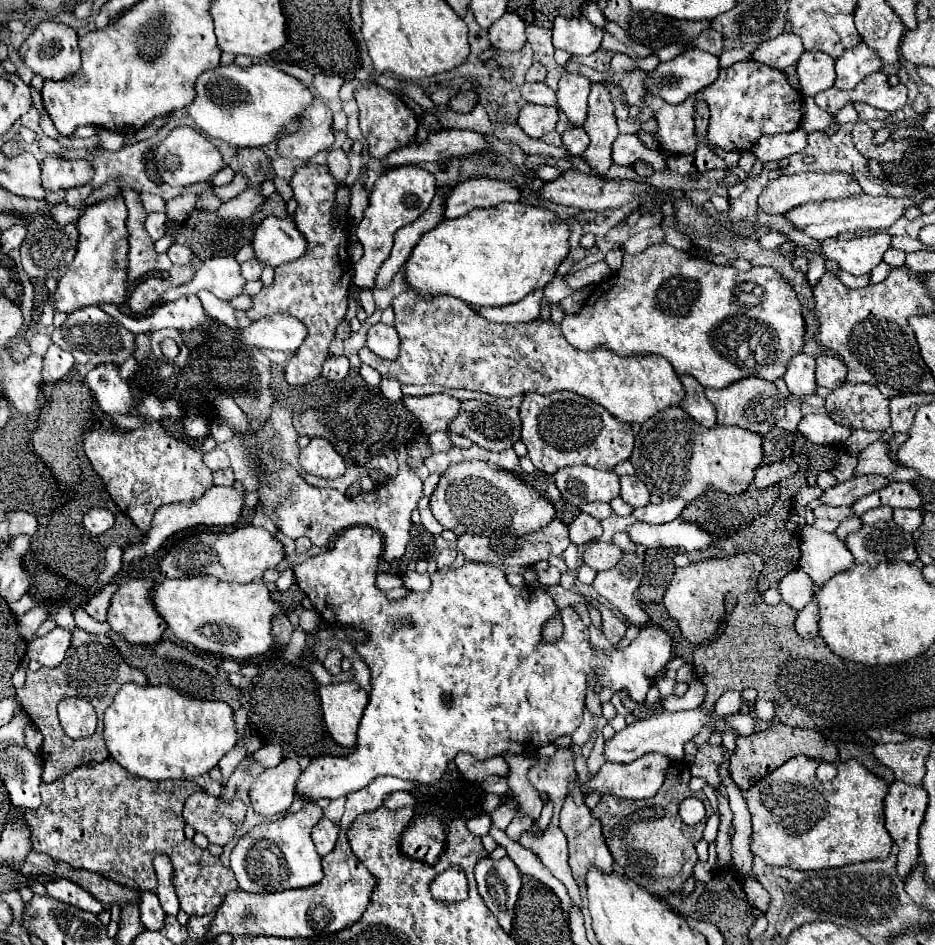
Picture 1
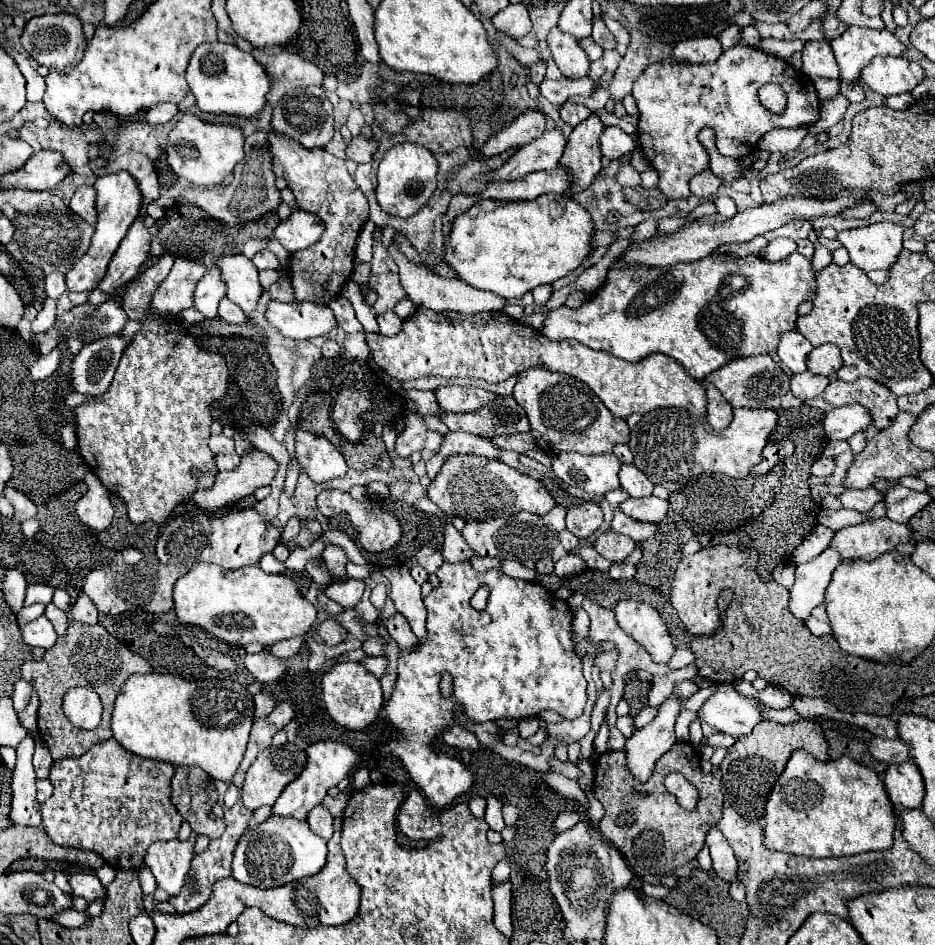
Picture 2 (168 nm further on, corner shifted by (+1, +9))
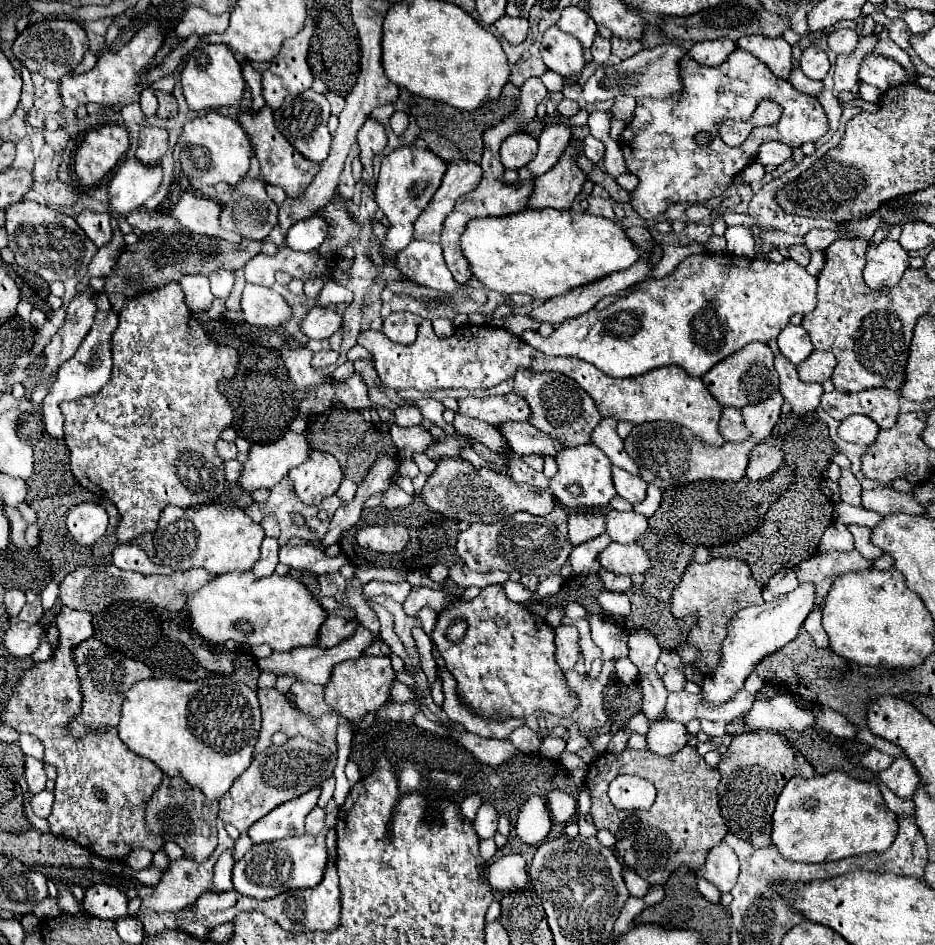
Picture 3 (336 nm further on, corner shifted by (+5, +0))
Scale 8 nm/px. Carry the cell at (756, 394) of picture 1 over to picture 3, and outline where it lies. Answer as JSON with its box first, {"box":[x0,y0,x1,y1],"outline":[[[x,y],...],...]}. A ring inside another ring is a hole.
{"box":[702,344,780,408],"outline":[[[748,344],[746,348],[742,348],[742,352],[728,356],[720,364],[716,364],[710,372],[706,372],[706,376],[702,376],[702,382],[722,406],[734,406],[734,408],[758,404],[762,400],[768,400],[780,390],[778,372],[774,368],[774,354],[766,344]]]}

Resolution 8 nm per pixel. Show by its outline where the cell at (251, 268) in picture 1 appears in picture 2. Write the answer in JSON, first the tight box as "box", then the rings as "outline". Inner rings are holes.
{"box":[254,249,280,271],"outline":[[[262,249],[262,251],[258,251],[258,255],[254,255],[254,265],[262,271],[262,269],[278,269],[280,267],[280,259],[272,253],[272,251],[268,251],[268,249]]]}

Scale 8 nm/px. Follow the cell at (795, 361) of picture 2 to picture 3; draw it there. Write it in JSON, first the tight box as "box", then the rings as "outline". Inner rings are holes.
{"box":[778,324,814,366],"outline":[[[788,324],[778,334],[778,348],[780,348],[780,354],[794,366],[798,366],[802,360],[806,360],[810,356],[810,352],[814,350],[806,330],[802,326],[792,326],[792,324]]]}

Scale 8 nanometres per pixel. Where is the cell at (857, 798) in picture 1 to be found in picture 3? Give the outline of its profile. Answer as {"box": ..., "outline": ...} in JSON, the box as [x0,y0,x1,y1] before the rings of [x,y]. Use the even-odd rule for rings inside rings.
{"box":[772,770,898,862],"outline":[[[842,770],[824,776],[794,776],[782,788],[772,814],[772,844],[782,858],[796,862],[834,862],[858,854],[886,852],[898,832],[898,820],[888,810],[874,782],[860,782]]]}

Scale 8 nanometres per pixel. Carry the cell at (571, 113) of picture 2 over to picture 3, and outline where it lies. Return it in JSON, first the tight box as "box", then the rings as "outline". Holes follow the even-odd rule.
{"box":[558,100,580,118],"outline":[[[562,100],[560,104],[558,104],[558,112],[564,116],[564,118],[572,118],[576,112],[580,110],[580,106],[578,106],[578,102],[574,102],[574,100]]]}

